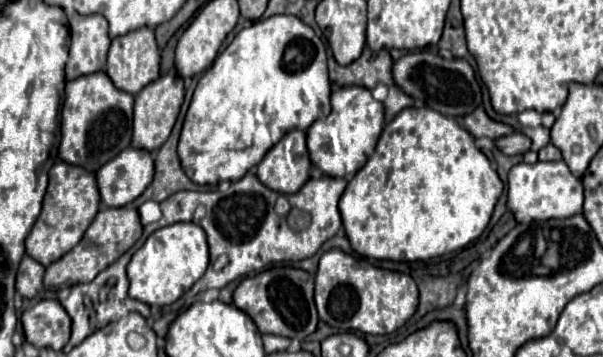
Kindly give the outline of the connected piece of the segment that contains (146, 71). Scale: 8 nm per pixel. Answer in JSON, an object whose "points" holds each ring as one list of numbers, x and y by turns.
{"points":[[140,27,136,31,130,31,126,35,112,39,112,47,108,51,106,73,118,89,132,93,132,95,142,91,146,83,152,83,154,79,158,79,160,77,160,49,156,45,154,31,150,27]]}

